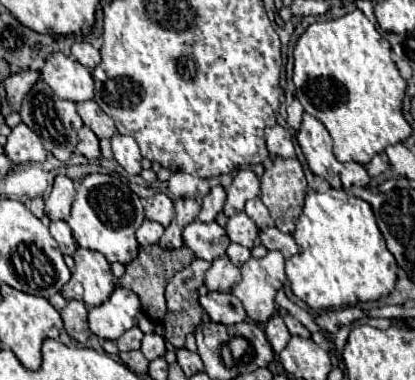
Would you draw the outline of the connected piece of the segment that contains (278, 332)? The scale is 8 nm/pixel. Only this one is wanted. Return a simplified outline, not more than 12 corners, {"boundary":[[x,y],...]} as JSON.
{"boundary":[[279,314],[265,326],[267,340],[277,354],[291,334]]}

